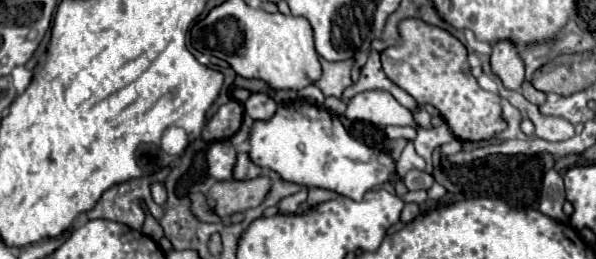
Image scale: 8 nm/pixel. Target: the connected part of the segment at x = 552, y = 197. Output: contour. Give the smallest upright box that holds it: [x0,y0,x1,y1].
[539,169,568,223]

